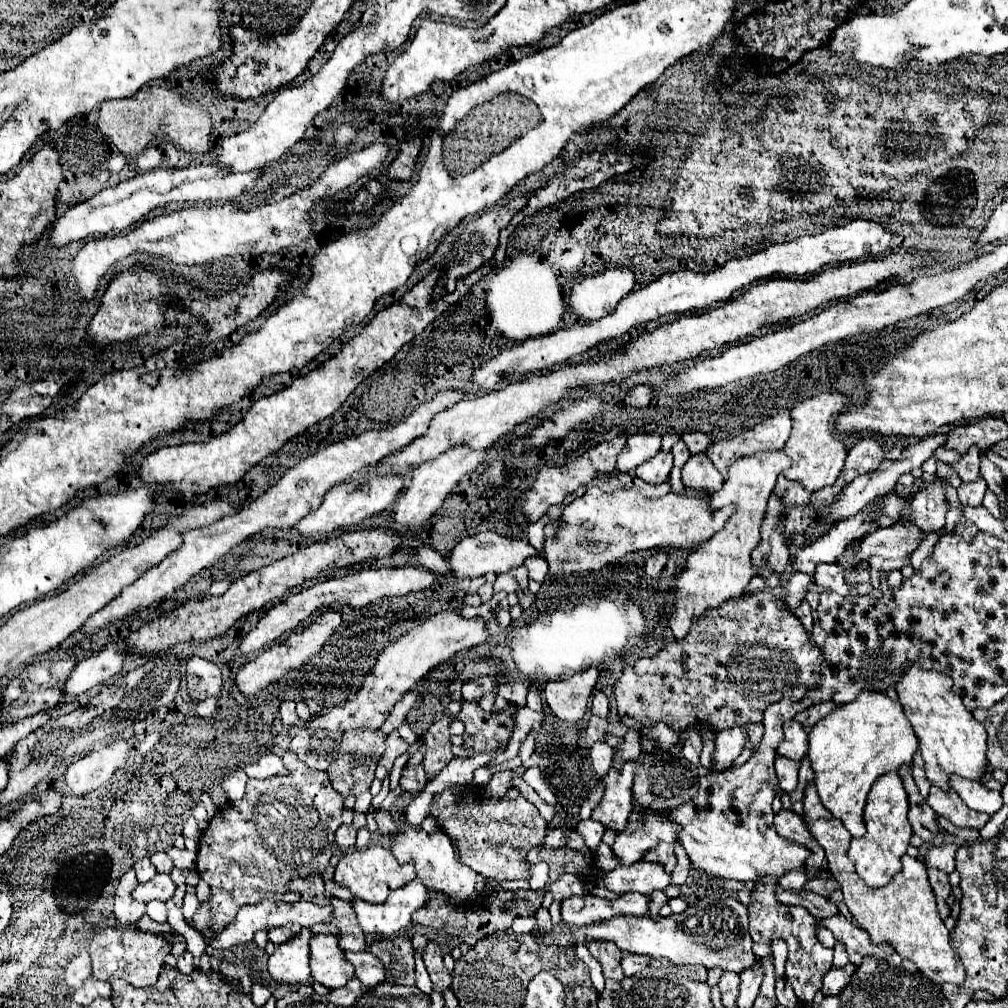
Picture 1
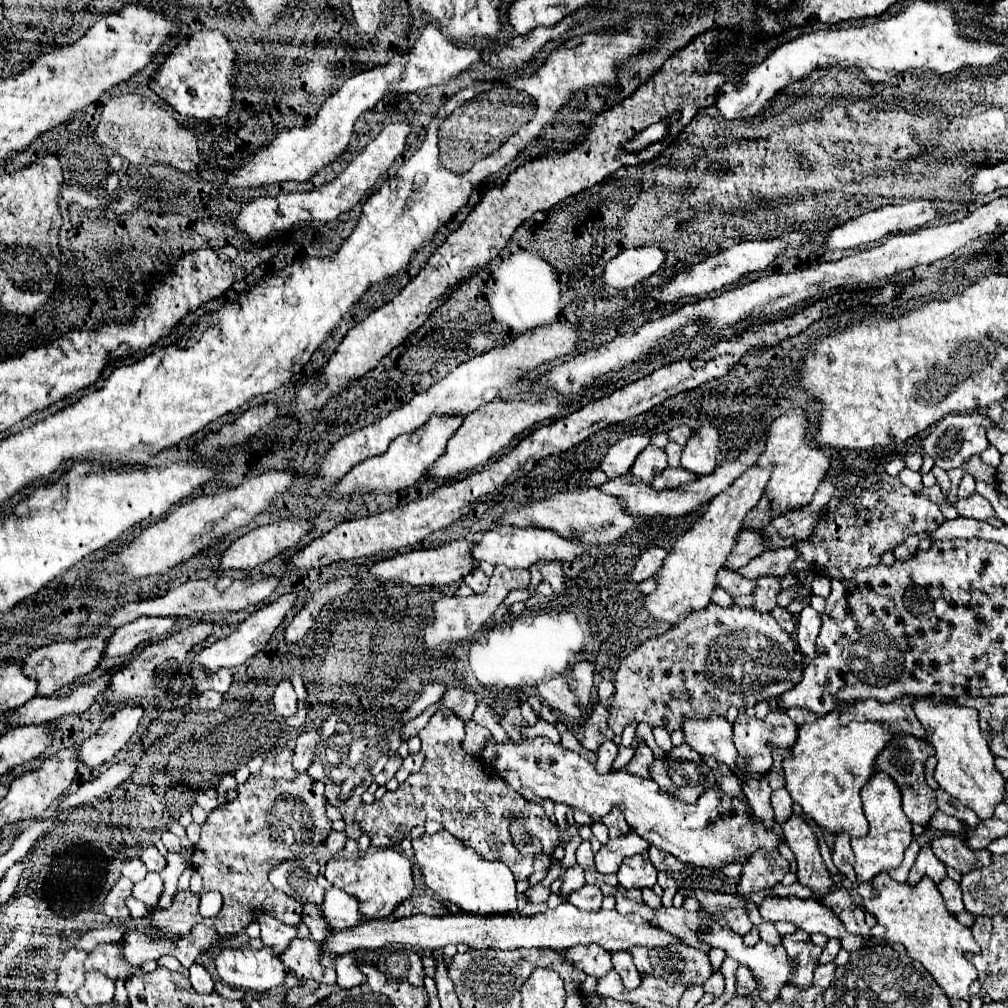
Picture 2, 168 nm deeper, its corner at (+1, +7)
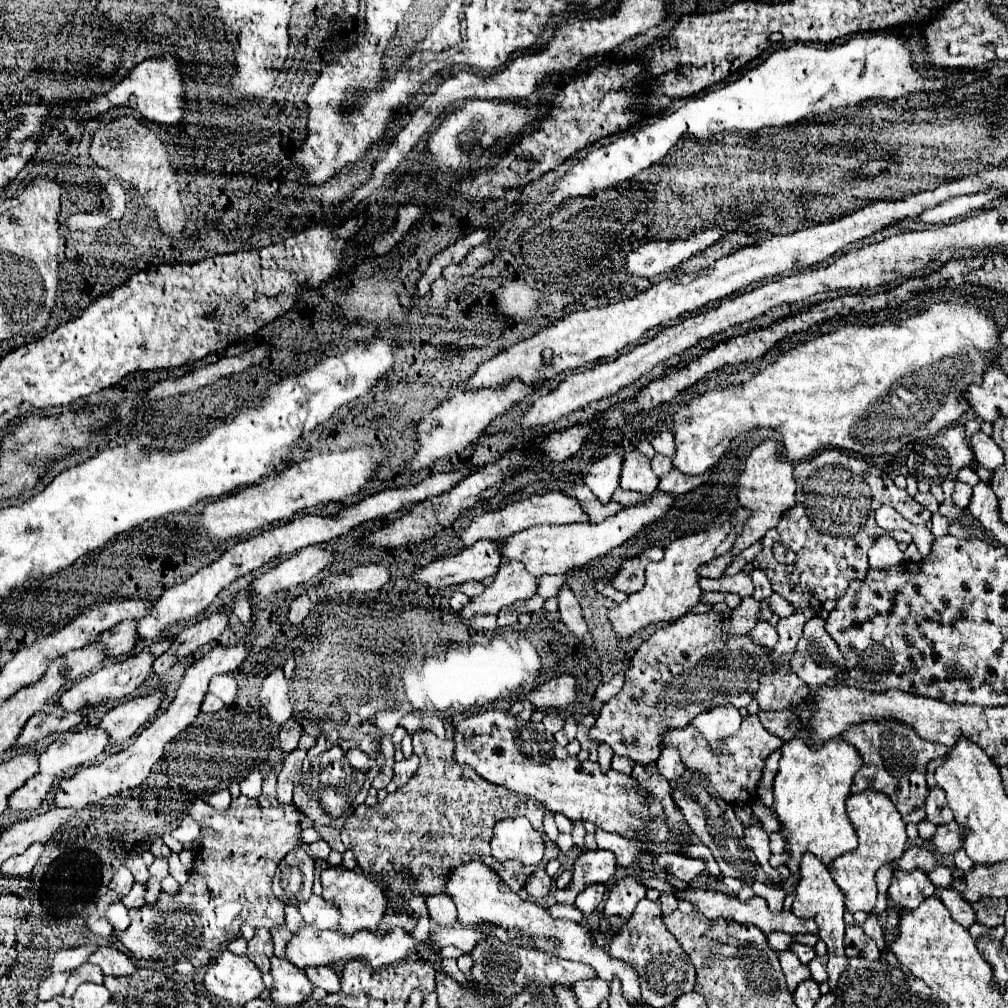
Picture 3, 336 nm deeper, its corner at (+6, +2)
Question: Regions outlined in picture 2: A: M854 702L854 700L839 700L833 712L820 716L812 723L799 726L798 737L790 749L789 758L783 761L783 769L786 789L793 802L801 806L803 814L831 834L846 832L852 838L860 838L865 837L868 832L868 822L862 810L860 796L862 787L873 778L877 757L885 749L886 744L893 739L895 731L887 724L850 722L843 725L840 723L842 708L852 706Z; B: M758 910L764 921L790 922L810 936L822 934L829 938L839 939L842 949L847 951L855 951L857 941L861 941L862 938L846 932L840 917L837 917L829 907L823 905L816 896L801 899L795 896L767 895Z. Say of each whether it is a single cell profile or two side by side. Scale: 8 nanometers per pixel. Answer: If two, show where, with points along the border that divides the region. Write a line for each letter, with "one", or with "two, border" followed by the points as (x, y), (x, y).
A: one
B: one

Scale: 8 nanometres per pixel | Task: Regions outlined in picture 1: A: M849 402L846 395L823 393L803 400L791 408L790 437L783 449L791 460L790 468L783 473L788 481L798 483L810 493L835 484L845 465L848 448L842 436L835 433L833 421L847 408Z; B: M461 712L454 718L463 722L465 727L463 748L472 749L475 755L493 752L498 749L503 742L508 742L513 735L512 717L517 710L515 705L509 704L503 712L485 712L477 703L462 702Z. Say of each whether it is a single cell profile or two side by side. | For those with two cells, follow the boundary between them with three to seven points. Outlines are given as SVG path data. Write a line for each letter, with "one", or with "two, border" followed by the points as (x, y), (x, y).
A: one
B: one

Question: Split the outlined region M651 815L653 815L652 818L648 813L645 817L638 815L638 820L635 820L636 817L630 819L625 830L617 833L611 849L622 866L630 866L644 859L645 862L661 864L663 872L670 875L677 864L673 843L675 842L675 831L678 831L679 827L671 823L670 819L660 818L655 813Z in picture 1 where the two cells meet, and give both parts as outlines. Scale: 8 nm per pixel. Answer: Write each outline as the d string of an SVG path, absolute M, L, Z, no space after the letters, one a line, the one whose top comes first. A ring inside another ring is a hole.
M652 813L645 817L637 816L628 821L623 832L617 833L612 844L612 852L622 866L638 863L647 852L656 848L659 843L674 843L675 831L679 827L671 823L670 819L660 818Z
M659 843L656 848L652 848L650 852L647 852L643 859L645 862L661 864L663 872L668 875L677 864L673 843Z

